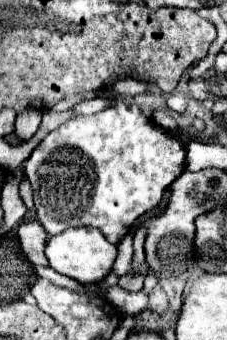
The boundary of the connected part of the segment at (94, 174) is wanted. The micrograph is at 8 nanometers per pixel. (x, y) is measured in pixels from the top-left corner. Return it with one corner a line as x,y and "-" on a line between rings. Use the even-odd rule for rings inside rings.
121,99
101,113
75,117
63,123
51,131
25,161
25,175
33,189
37,221
45,227
47,235
59,235
67,227
95,227
111,243
119,243
141,215
153,211
159,205
165,189
183,171
185,147
167,135
165,129
145,117
135,103
125,103

